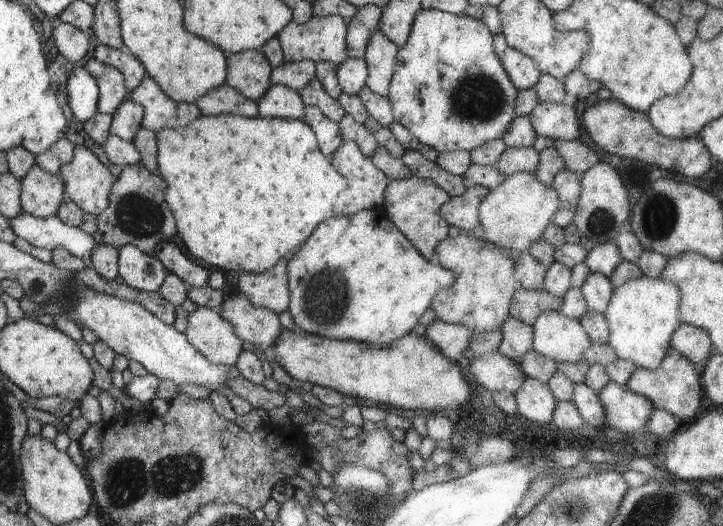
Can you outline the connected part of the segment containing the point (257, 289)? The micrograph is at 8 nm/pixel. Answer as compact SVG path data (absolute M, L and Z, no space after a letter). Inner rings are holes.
M278 262L274 268L260 274L241 272L239 282L240 293L250 303L280 314L288 310L291 304L290 276L286 262Z

